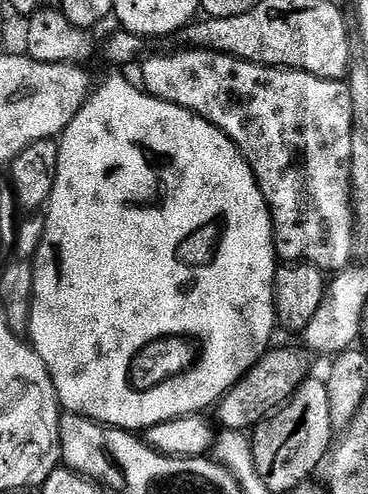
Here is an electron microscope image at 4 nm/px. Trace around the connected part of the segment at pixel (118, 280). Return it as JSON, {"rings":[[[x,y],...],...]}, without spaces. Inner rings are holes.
{"rings":[[[122,77],[108,78],[99,89],[97,86],[91,92],[82,110],[75,115],[58,141],[58,174],[44,209],[42,242],[32,258],[34,301],[30,304],[28,341],[40,355],[44,367],[48,367],[58,404],[67,414],[89,417],[100,425],[115,429],[145,431],[177,417],[205,414],[206,408],[209,405],[210,408],[217,406],[226,392],[271,348],[270,340],[276,330],[276,254],[270,209],[241,151],[206,118],[197,117],[179,105],[161,101],[159,97],[151,97],[135,85]],[[188,335],[196,335],[206,341],[206,357],[202,357],[202,365],[188,375],[175,372],[175,377],[158,385],[158,349],[154,344],[161,337],[184,339]]]}

